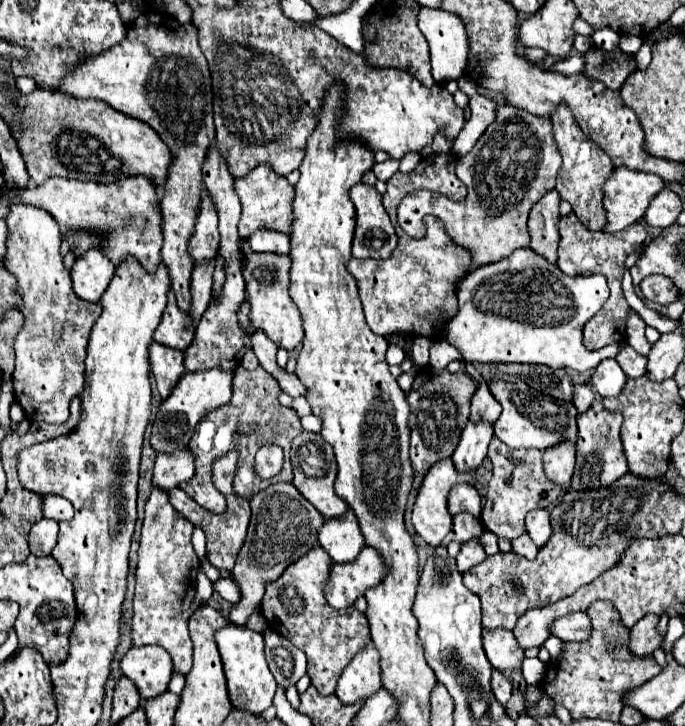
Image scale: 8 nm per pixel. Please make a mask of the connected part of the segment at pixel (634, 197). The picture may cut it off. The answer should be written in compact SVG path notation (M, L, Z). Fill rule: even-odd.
M614 168L610 178L604 182L604 212L606 212L604 232L610 232L610 234L612 232L620 232L626 226L642 220L644 210L648 208L648 202L662 188L664 188L664 182L662 182L660 176L640 174L640 172L628 170L628 168Z

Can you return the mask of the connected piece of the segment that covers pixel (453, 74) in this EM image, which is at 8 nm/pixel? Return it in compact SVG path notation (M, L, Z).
M420 8L418 12L418 28L426 36L430 44L430 56L432 56L432 76L438 84L448 80L458 80L464 74L466 62L468 62L468 34L464 30L464 24L456 14L448 14L444 10L436 8Z

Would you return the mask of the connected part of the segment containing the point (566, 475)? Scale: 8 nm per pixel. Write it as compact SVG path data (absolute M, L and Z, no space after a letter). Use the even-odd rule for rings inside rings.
M564 440L564 442L544 450L544 458L542 458L544 472L550 480L560 482L560 486L564 486L564 490L570 490L568 482L574 472L574 452L576 452L576 446L570 440Z

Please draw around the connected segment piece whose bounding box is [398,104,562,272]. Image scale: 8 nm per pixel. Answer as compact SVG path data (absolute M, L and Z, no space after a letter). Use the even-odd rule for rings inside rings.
M508 104L500 106L496 110L496 120L486 128L474 148L458 158L456 176L464 180L468 188L466 198L454 202L427 190L410 192L398 206L398 224L412 238L420 238L426 234L424 216L436 216L444 222L446 234L454 244L472 254L468 272L484 264L500 262L514 250L530 244L530 234L526 230L528 212L538 198L554 188L560 162L548 116L534 116Z

